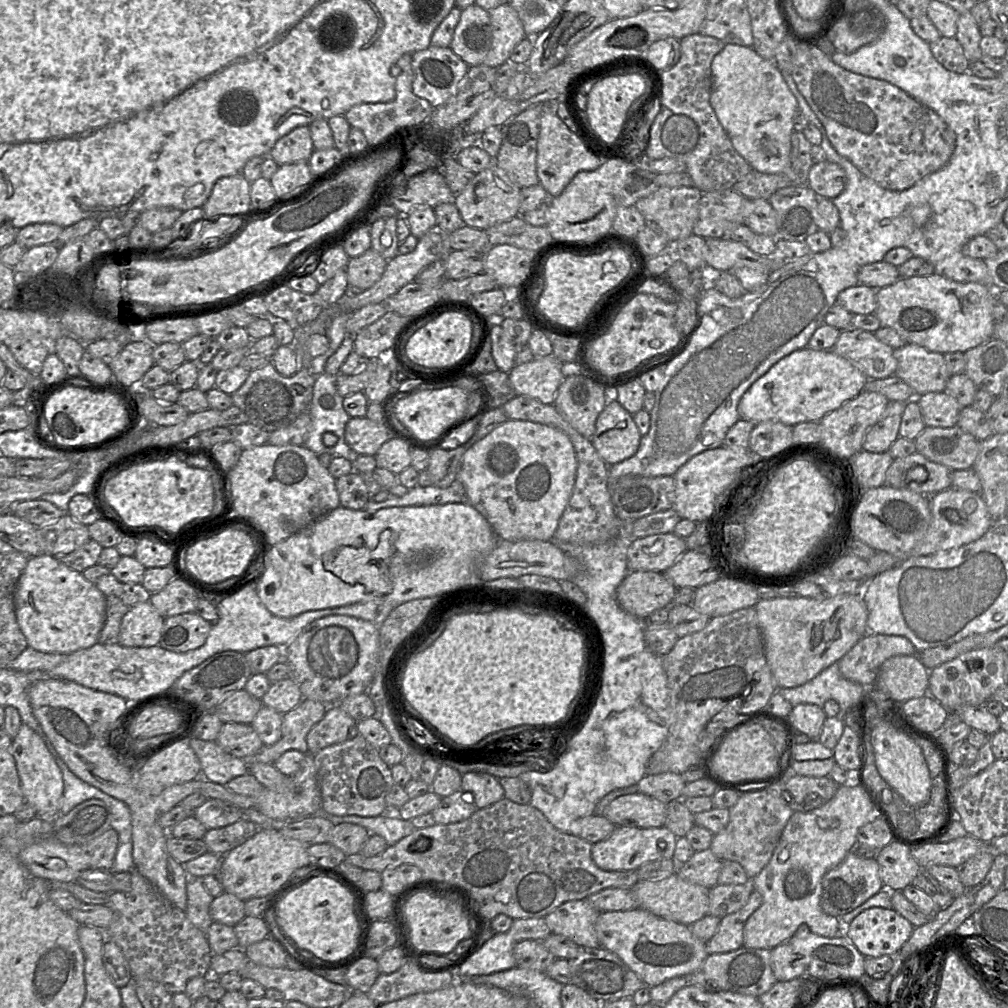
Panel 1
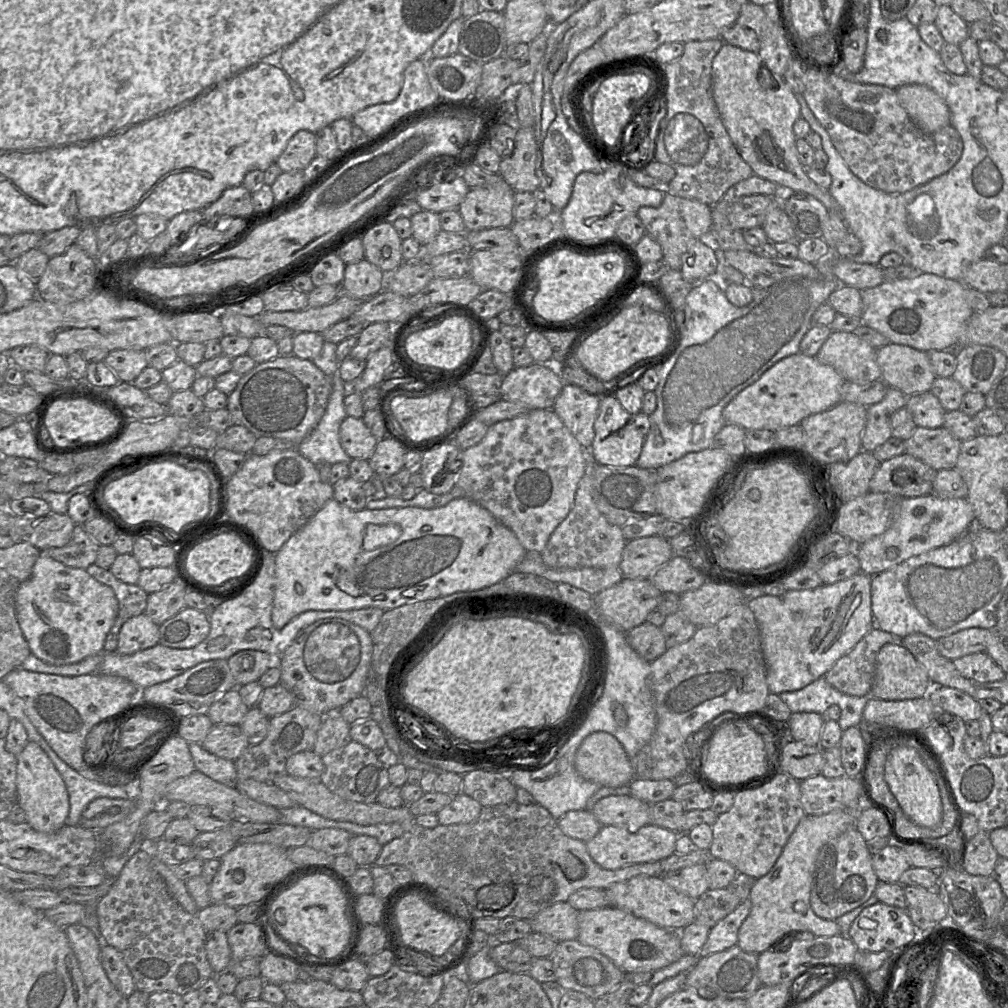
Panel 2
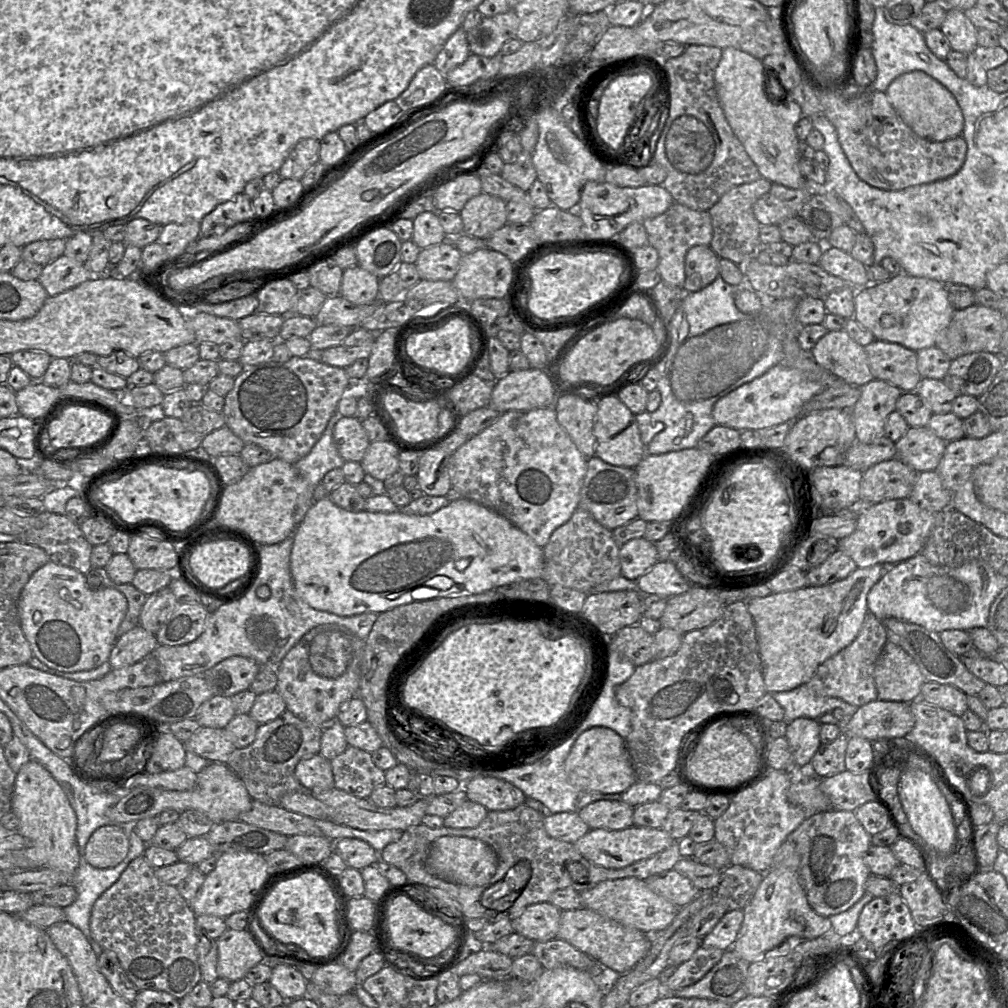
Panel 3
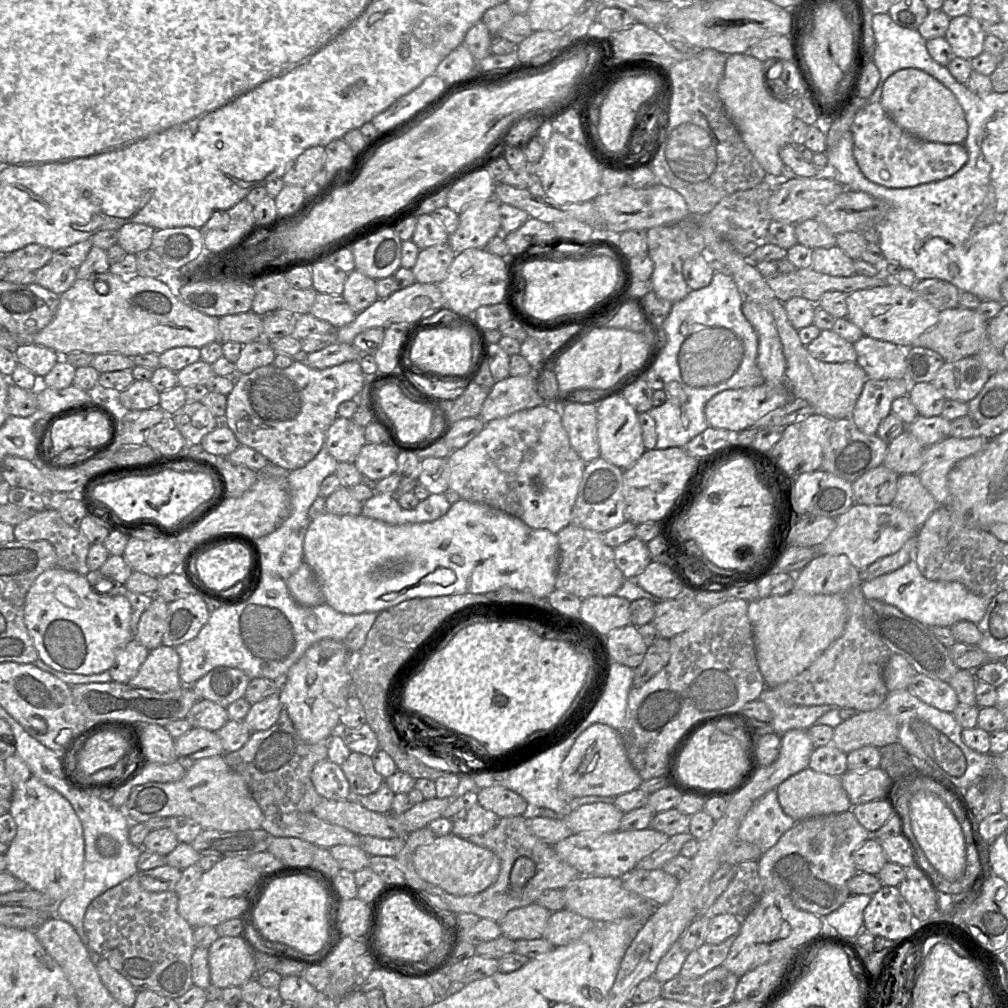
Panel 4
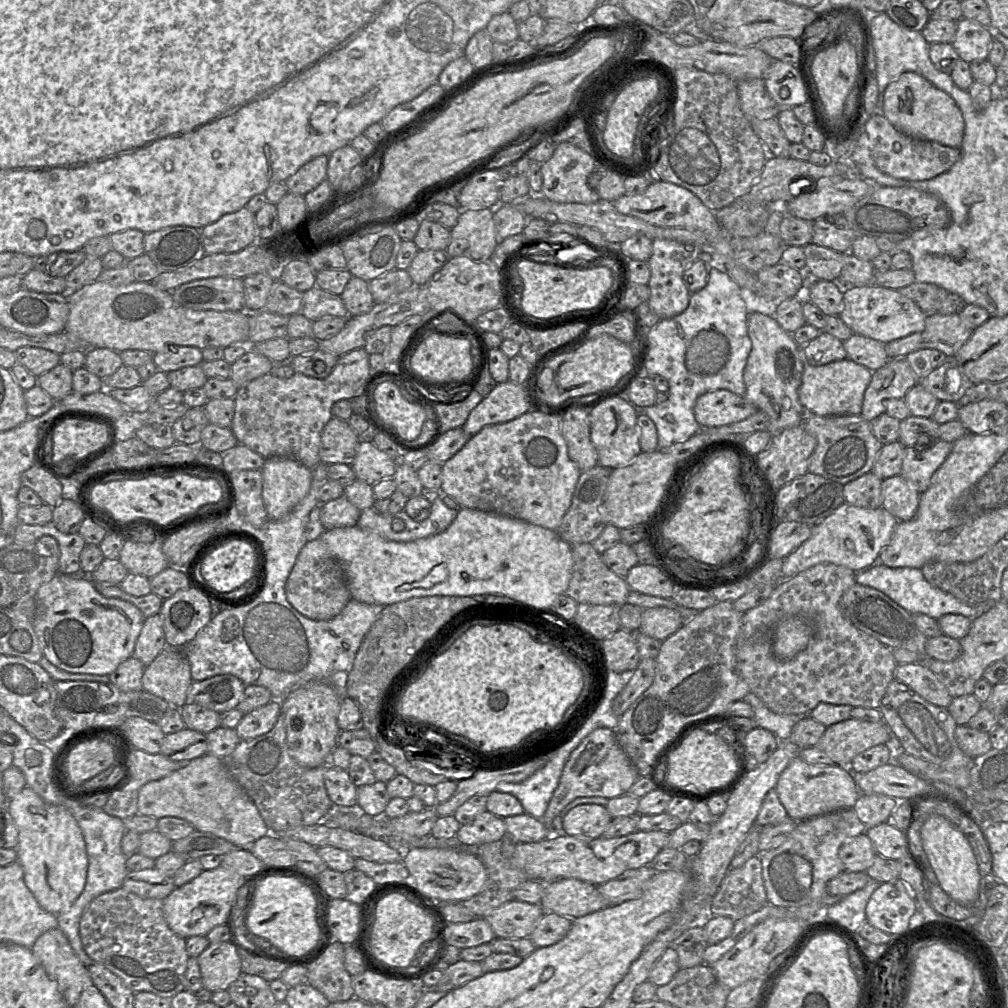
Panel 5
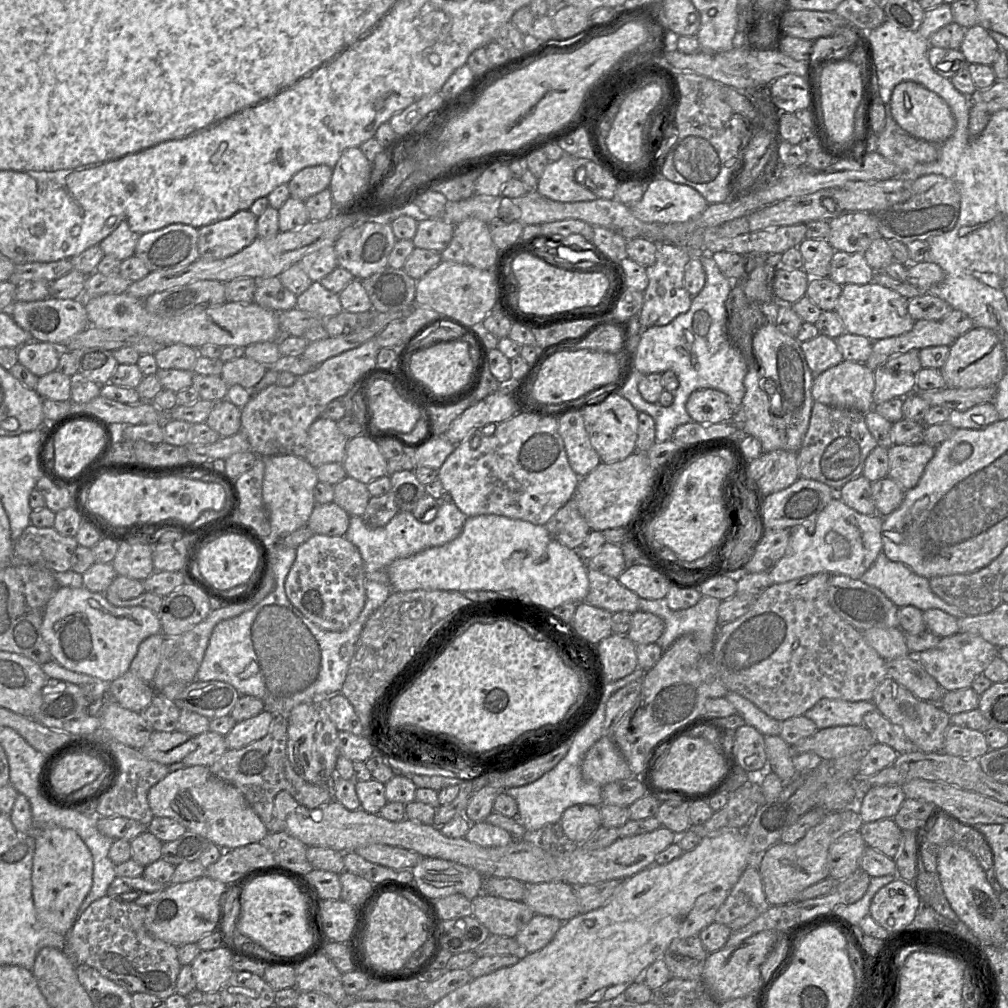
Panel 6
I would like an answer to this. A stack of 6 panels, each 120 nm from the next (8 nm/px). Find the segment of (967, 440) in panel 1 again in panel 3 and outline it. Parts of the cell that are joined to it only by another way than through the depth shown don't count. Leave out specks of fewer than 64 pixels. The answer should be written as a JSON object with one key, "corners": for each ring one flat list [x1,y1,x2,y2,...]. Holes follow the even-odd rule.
{"corners":[[910,427,895,442,896,457,916,472,933,471,941,461,947,442,930,428]]}

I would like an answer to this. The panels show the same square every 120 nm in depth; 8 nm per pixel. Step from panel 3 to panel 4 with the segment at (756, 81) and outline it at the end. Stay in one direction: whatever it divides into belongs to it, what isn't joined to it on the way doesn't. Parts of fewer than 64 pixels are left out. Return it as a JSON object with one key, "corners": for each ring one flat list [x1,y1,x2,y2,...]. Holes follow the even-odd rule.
{"corners":[[745,53,728,55,723,78,718,85,718,94,742,141,766,174,779,176,786,173,786,167,780,158,779,152,783,146,791,143,791,123,796,118,795,112,792,105,775,99,767,91,763,74,763,62]]}

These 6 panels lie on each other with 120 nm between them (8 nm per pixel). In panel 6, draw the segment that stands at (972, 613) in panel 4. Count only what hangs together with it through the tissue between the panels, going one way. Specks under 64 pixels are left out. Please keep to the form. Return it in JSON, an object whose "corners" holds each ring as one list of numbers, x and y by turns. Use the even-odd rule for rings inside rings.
{"corners":[[882,552,878,555,868,570,859,578,859,580,879,589,899,608,903,606,914,606,921,611,928,609,940,609,958,619,967,616,957,607,952,606,939,598,931,590,929,579,917,575,902,563,891,561]]}

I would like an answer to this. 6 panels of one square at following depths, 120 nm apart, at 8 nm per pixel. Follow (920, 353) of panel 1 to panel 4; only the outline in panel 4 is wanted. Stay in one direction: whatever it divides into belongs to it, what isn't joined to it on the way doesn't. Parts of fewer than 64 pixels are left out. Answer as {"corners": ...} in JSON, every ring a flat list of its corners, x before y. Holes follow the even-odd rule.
{"corners":[[863,336,853,346,857,354,856,363,863,368,867,378,906,378,906,349,869,336]]}

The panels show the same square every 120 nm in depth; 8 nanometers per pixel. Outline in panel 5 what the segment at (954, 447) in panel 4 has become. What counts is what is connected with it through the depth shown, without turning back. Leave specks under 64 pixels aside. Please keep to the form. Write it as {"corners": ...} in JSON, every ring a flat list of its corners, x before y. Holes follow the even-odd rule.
{"corners":[[937,440,928,447,906,447,901,475,919,492,924,492,936,470,953,449,953,443]]}

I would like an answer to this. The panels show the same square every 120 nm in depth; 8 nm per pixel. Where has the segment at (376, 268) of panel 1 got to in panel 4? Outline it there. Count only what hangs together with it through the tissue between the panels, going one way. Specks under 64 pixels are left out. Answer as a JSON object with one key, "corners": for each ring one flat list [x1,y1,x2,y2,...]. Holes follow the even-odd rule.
{"corners":[[356,269,348,273,342,296,356,313,378,300,376,281]]}

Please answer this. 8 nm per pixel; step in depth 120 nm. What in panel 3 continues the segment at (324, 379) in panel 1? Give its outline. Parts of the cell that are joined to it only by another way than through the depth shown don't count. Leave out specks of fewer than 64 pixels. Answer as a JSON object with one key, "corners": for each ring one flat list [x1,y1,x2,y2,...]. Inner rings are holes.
{"corners":[[336,410,310,452,294,464,311,486,317,486,327,472,341,468,346,462,339,454,333,439,334,426,340,417]]}

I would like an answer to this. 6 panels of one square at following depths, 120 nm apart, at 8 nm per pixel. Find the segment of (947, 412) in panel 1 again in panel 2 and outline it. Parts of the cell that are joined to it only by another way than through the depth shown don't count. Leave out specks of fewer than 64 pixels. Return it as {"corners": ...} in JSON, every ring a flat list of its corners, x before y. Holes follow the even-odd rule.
{"corners":[[930,391,908,396,905,407,918,427,938,428,944,425,946,410]]}

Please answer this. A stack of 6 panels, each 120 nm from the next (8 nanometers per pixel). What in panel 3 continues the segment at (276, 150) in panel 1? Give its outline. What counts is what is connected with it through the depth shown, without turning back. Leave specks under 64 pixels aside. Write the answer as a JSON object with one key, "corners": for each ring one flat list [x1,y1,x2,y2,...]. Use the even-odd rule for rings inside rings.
{"corners":[[312,138,300,140,289,153,278,173,281,179,301,178,319,161,320,141]]}

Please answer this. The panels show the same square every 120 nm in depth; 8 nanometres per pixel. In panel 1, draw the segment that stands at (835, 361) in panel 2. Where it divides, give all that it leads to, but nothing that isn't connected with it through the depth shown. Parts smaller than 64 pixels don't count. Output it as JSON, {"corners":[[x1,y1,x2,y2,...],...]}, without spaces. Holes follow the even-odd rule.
{"corners":[[859,328,841,330,832,351,847,359,868,379,883,379,895,374,897,360,894,356,894,349,877,339,872,332]]}

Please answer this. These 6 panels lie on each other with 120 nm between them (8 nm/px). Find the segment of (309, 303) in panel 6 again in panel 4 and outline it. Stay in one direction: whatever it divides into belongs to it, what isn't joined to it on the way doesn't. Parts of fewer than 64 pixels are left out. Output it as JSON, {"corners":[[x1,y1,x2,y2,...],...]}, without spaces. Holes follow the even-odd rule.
{"corners":[[317,293,310,314,329,322,335,329,351,323,357,315,342,295,326,293]]}

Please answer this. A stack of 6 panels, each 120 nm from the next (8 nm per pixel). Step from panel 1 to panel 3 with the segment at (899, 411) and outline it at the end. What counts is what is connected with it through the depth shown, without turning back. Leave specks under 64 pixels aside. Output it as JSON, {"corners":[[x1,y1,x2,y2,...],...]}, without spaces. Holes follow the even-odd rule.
{"corners":[[873,379,860,387,860,397,850,409,856,439,870,444,885,435,888,415,896,410,902,391,887,381]]}

